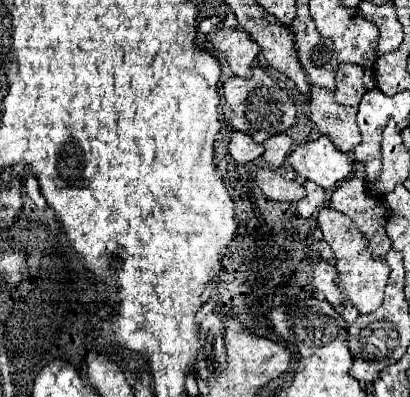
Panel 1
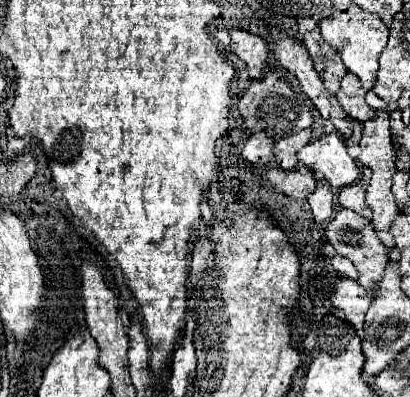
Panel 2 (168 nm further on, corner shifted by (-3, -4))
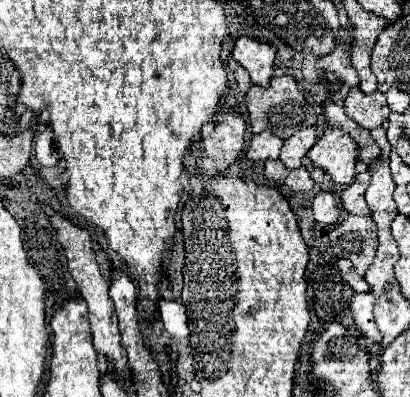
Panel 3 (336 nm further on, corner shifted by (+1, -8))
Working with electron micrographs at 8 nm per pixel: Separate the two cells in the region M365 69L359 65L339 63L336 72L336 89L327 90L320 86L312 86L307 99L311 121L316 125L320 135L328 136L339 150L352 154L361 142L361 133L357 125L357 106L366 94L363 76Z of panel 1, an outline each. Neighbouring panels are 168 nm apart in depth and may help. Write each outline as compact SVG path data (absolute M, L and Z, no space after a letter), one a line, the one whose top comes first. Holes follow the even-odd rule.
M339 63L336 72L336 89L334 89L337 104L357 107L366 94L363 76L365 69L359 65Z
M312 86L307 105L320 135L331 138L342 152L352 154L361 142L357 107L337 104L334 91L320 86Z

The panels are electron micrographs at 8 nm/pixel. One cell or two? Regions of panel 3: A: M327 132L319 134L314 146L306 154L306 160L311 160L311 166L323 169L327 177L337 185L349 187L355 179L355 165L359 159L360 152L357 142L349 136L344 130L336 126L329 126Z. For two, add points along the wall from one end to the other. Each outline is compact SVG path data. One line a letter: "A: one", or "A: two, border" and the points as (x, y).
A: one

